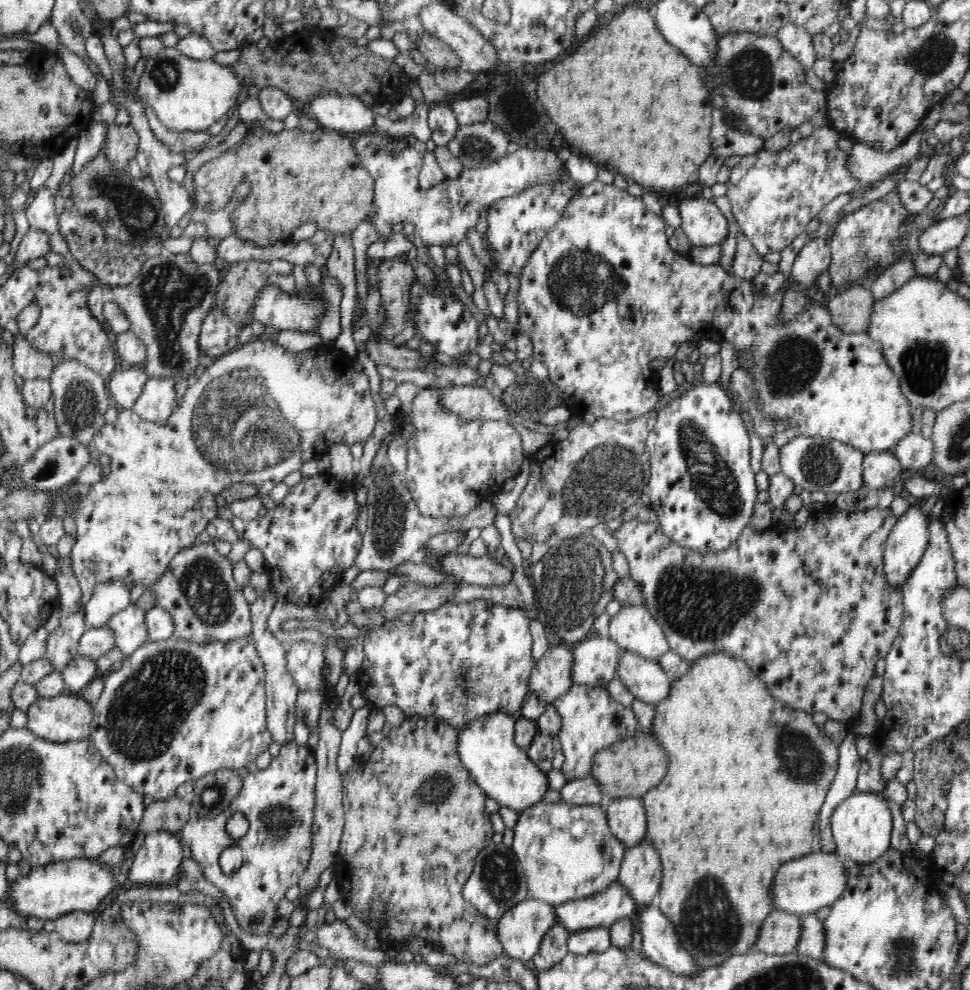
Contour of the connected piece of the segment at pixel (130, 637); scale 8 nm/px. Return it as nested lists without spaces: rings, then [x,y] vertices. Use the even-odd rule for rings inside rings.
[[[130,604],[118,614],[110,616],[110,620],[106,624],[114,631],[116,647],[125,655],[132,654],[148,641],[144,614],[145,610],[142,610],[136,604]]]

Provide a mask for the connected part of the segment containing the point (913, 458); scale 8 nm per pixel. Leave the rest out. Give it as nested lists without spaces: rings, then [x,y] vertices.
[[[911,432],[910,435],[904,436],[900,441],[890,452],[901,463],[903,469],[918,470],[926,468],[933,462],[935,447],[929,437]]]

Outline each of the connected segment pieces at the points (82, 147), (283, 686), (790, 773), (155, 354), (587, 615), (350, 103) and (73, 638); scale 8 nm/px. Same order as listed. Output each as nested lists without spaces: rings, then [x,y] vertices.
[[[100,121],[99,123],[90,122],[76,138],[78,144],[71,167],[72,176],[80,172],[80,169],[87,162],[90,162],[94,156],[100,153],[102,142],[104,142],[106,132],[108,132],[108,126],[108,123],[105,121]]]
[[[258,598],[250,605],[252,630],[250,638],[252,639],[258,654],[264,663],[265,673],[265,691],[266,691],[266,710],[267,727],[272,735],[272,740],[276,740],[281,746],[294,739],[294,724],[296,720],[296,698],[299,694],[298,687],[294,683],[292,675],[287,670],[286,650],[282,642],[276,638],[274,633],[268,629],[266,622],[272,612],[277,598]]]
[[[721,650],[700,656],[698,661],[692,662],[691,668],[684,676],[671,681],[670,694],[656,704],[656,714],[649,732],[658,739],[658,743],[664,747],[668,755],[666,776],[658,786],[650,788],[642,797],[647,818],[647,837],[659,854],[663,866],[662,882],[655,903],[670,920],[682,948],[694,959],[695,964],[704,969],[715,967],[730,957],[753,949],[766,916],[774,909],[770,888],[778,868],[788,860],[800,859],[804,854],[814,852],[816,845],[814,827],[817,826],[816,820],[821,806],[837,773],[839,747],[826,736],[823,728],[819,728],[812,721],[810,713],[804,711],[795,713],[790,707],[780,704],[742,658],[735,658]]]
[[[165,252],[154,255],[145,263],[139,275],[127,285],[115,285],[107,288],[111,290],[113,299],[130,321],[130,330],[142,339],[146,346],[145,373],[154,378],[172,378],[172,381],[192,380],[198,362],[198,336],[202,328],[202,320],[214,308],[216,302],[216,288],[220,284],[220,263],[197,264],[189,253],[173,254]]]
[[[587,534],[579,535],[578,537],[572,537],[569,539],[564,539],[561,542],[557,542],[553,545],[553,547],[540,559],[536,564],[531,564],[527,569],[527,575],[529,582],[534,590],[534,604],[536,604],[537,611],[540,613],[541,619],[545,622],[546,625],[549,625],[552,628],[551,633],[548,634],[548,648],[545,652],[548,652],[550,648],[556,648],[556,646],[566,646],[566,648],[571,647],[571,644],[578,643],[582,639],[586,638],[586,634],[592,630],[592,626],[594,624],[594,619],[598,618],[602,612],[605,612],[606,605],[608,602],[612,602],[614,600],[614,584],[616,584],[616,580],[618,580],[618,574],[614,571],[614,567],[612,566],[612,553],[602,544],[602,542],[598,541],[598,539],[594,537],[590,537]]]
[[[322,92],[310,100],[311,115],[321,128],[345,135],[360,135],[374,129],[374,114],[358,96]]]
[[[72,613],[60,619],[56,630],[46,638],[46,654],[53,669],[61,673],[66,664],[70,664],[78,653],[78,644],[82,634],[88,628],[85,613]]]

